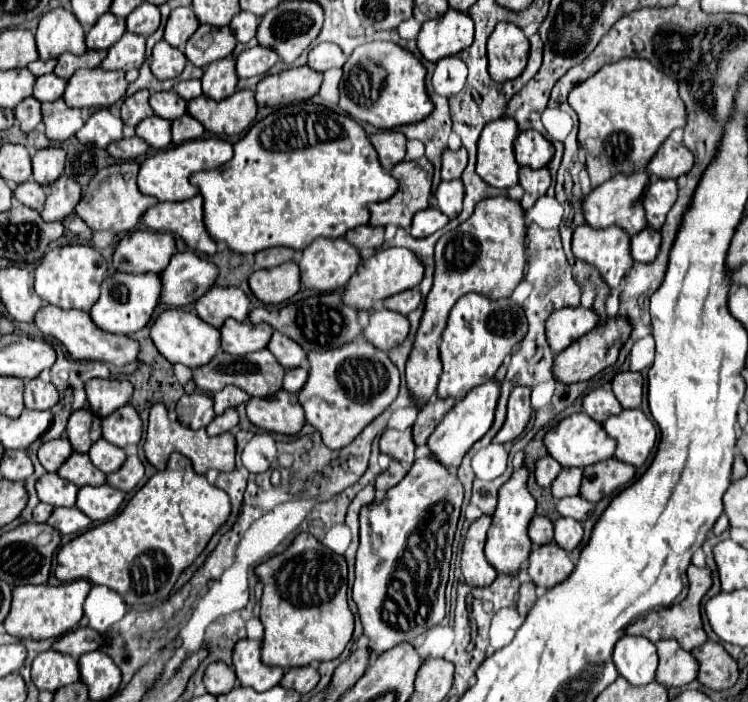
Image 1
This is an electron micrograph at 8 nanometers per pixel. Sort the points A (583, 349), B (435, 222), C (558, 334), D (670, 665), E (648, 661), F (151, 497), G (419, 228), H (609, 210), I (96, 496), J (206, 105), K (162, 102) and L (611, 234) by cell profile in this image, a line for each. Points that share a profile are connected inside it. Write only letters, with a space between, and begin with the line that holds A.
A
B G
C
D
E
F
H
I
J
K
L

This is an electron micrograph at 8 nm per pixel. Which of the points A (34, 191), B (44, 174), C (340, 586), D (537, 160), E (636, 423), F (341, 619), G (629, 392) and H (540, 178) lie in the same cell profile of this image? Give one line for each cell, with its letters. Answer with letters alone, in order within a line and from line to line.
A
B
C F
D
E
G
H

